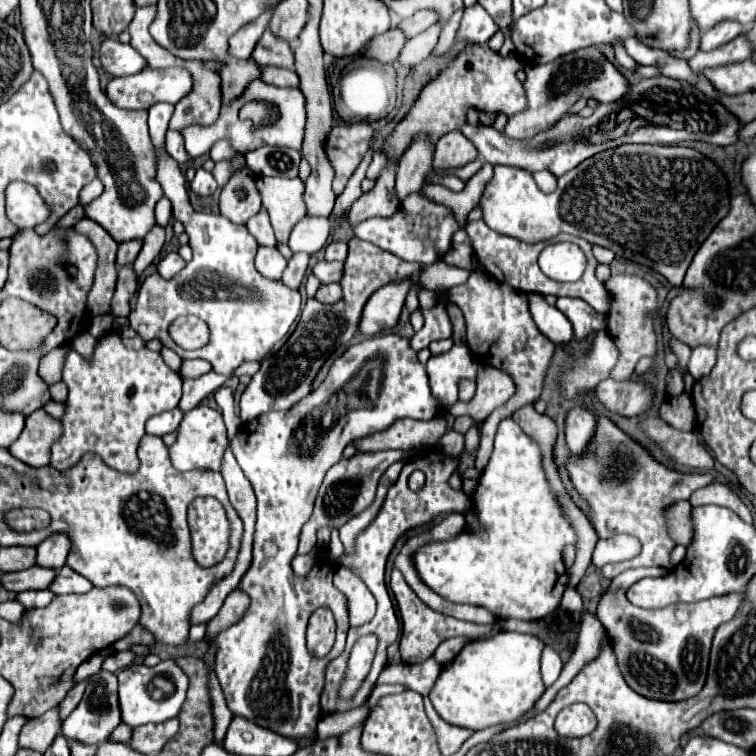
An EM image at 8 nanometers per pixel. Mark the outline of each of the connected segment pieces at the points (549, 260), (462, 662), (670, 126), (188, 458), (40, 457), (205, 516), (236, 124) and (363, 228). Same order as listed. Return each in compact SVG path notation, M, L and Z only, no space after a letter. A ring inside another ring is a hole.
M571 242L549 244L539 256L539 266L551 280L579 280L585 270L585 254Z
M499 632L493 638L469 642L453 662L441 668L429 692L433 708L445 722L471 730L515 720L527 712L545 690L539 672L543 646L539 638L519 632Z
M655 76L633 84L627 96L621 100L613 104L599 104L593 116L563 116L555 128L539 132L539 136L531 140L507 140L507 136L497 132L493 126L465 124L461 126L461 132L477 146L485 162L493 166L517 166L533 174L539 170L549 170L555 178L559 178L593 154L617 148L621 144L677 144L685 140L701 140L729 146L737 142L739 128L741 122L729 110L725 110L725 106L721 106L717 100L711 100L695 86L681 84L673 78Z
M207 404L195 406L183 416L177 432L179 432L177 442L169 448L171 462L177 470L215 470L215 472L221 470L219 468L221 458L229 440L227 440L227 428L223 424L223 416L217 410L209 408Z
M35 410L25 418L25 428L19 440L9 446L9 452L29 466L49 464L51 444L61 436L61 432L61 420L49 416L45 410Z
M213 497L195 498L187 510L193 558L199 566L223 560L229 544L229 522L223 506Z
M255 80L247 86L241 98L237 98L231 106L221 108L221 114L215 124L189 126L189 128L183 128L181 134L185 138L185 150L189 158L197 158L209 152L211 146L221 138L229 138L237 152L251 152L261 146L285 146L285 148L301 150L303 128L305 128L303 92L295 88L279 88L263 80Z
M411 192L403 200L403 204L395 212L395 216L367 218L367 220L363 220L363 224L357 224L353 228L357 238L367 240L367 242L379 246L381 250L387 250L401 260L421 262L425 266L441 260L449 252L451 238L457 230L459 230L459 222L455 220L453 210L449 206L443 206L443 204L429 200L421 192Z

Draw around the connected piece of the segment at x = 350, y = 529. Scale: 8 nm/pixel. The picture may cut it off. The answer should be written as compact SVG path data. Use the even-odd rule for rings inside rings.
M375 498L375 502L367 510L363 510L355 518L351 518L345 526L339 528L339 534L341 534L341 542L345 546L345 552L353 552L355 550L353 548L355 546L355 536L359 532L363 532L375 520L375 516L377 516L377 498Z

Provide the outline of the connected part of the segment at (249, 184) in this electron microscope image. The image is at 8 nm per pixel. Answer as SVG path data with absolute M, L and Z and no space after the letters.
M243 164L233 172L219 200L221 214L233 224L245 224L261 208L261 196L255 186L255 174Z

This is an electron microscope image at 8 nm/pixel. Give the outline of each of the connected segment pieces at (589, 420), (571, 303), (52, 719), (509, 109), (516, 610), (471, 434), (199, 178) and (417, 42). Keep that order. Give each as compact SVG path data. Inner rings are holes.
M571 408L565 416L565 442L571 454L583 452L595 432L595 416L587 408Z
M557 298L555 304L573 324L575 330L575 340L581 342L585 336L597 330L607 330L607 316L597 314L591 306L587 306L579 298Z
M53 708L49 712L45 712L43 716L39 716L37 720L27 720L25 726L19 732L19 748L29 748L35 752L45 752L51 742L55 740L55 736L61 730L61 722L59 722L59 710Z
M467 44L431 82L427 82L419 96L415 98L411 110L395 126L395 130L385 138L383 152L389 158L401 158L405 148L409 148L419 136L427 136L435 144L443 134L457 130L459 124L467 122L467 110L475 108L479 112L503 112L507 118L515 112L527 108L527 98L521 82L515 78L515 72L521 68L521 62L515 56L503 58L487 46Z
M505 418L499 424L495 436L495 450L479 478L479 486L473 494L473 506L479 512L483 530L479 534L463 530L453 540L423 546L413 556L421 580L445 600L457 604L467 602L475 606L485 606L491 614L495 614L495 618L539 620L555 614L567 586L563 546L575 544L577 538L575 530L563 516L559 504L555 502L555 496L549 490L537 444L529 436L525 436L525 432L517 426L513 418Z
M474 426L467 432L467 434L465 434L464 452L472 453L477 450L479 446L479 440L479 430Z
M199 168L197 174L195 174L195 178L191 180L189 188L191 188L191 192L195 192L197 196L205 198L205 196L211 196L211 194L217 190L217 182L215 182L215 178L213 178L211 172Z
M437 22L437 24L431 26L431 40L429 40L427 30L418 34L415 38L407 40L407 44L403 46L403 54L399 54L397 62L403 64L405 68L413 68L415 64L423 62L429 56L429 52L435 48L437 38L440 38L441 35L441 26L443 26L443 22Z

